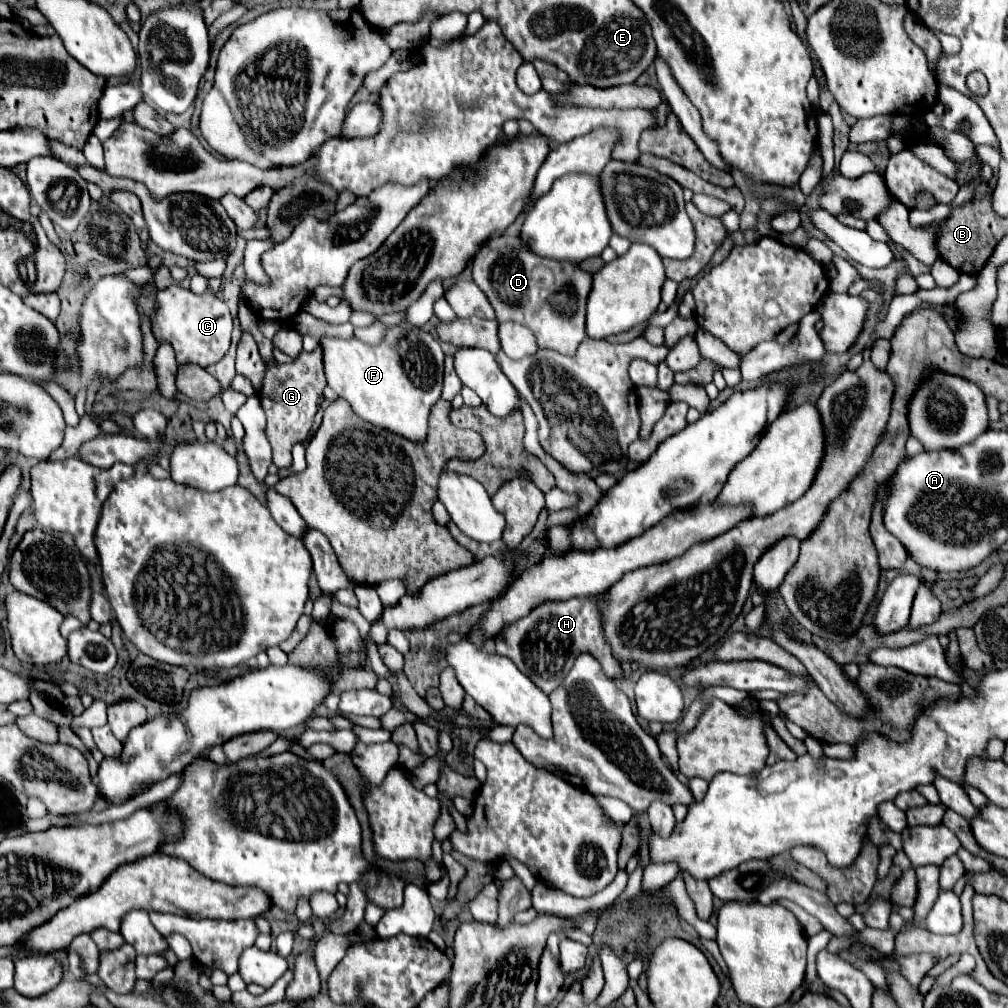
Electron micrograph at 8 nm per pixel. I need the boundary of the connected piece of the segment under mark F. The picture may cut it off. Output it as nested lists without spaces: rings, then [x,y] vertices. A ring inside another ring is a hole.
[[[412,324],[388,328],[378,346],[364,344],[356,336],[348,340],[324,336],[320,338],[320,346],[328,386],[338,396],[346,398],[362,420],[402,434],[408,440],[412,438],[412,442],[422,442],[426,438],[430,408],[442,392],[444,352],[436,342],[436,354],[430,354],[430,336],[426,336],[422,328]],[[400,342],[400,348],[410,348],[404,358],[398,354]]]

